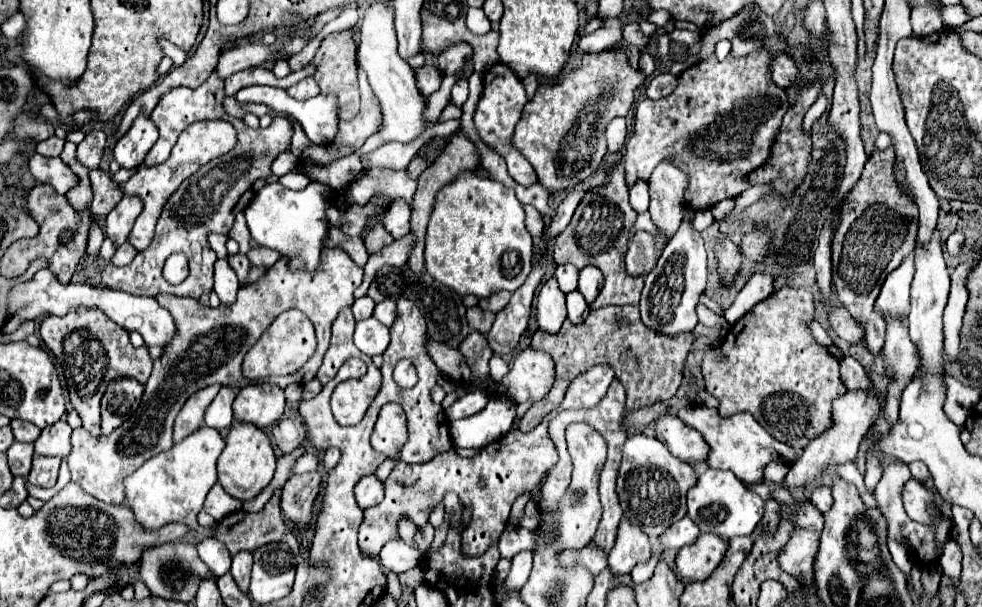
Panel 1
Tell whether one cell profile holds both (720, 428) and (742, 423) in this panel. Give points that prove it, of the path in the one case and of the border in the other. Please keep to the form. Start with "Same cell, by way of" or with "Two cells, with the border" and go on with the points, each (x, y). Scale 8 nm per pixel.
Same cell, by way of (728, 428)

